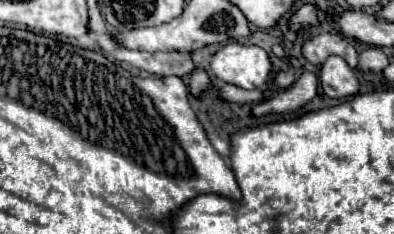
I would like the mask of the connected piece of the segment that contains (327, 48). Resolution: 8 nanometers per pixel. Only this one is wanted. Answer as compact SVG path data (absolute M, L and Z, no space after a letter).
M317 34L303 46L303 54L309 62L321 64L327 56L341 56L351 68L357 66L357 50L341 34Z

